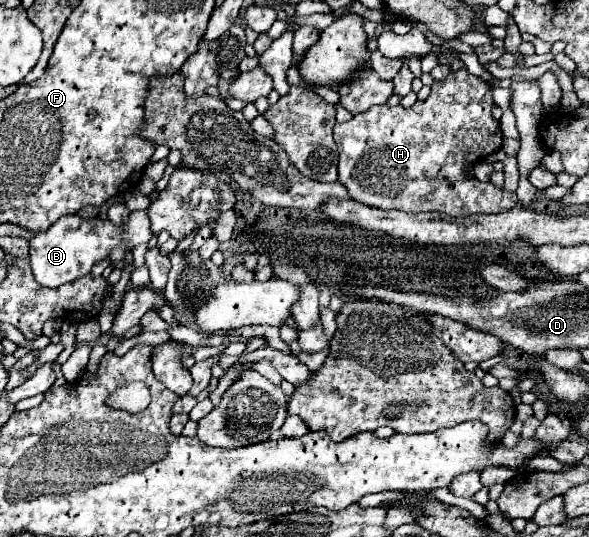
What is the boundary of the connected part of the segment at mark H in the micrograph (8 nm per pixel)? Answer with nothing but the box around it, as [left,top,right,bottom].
[334,69,518,217]

